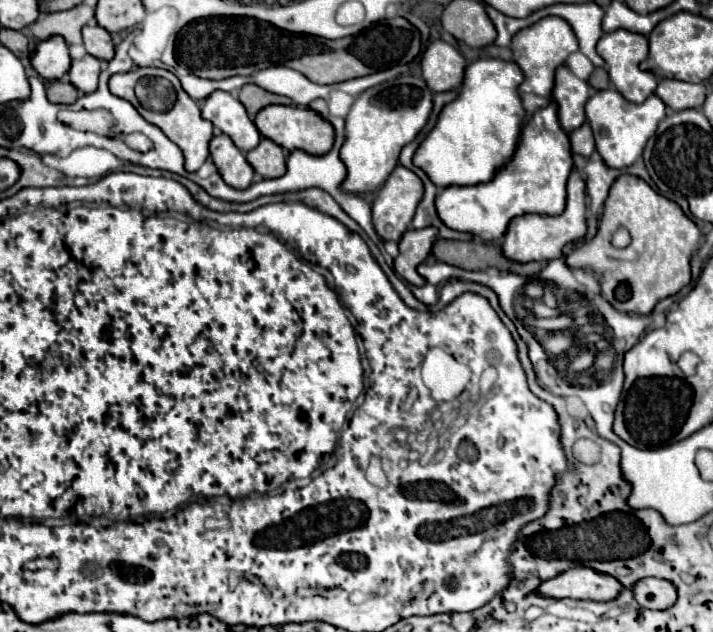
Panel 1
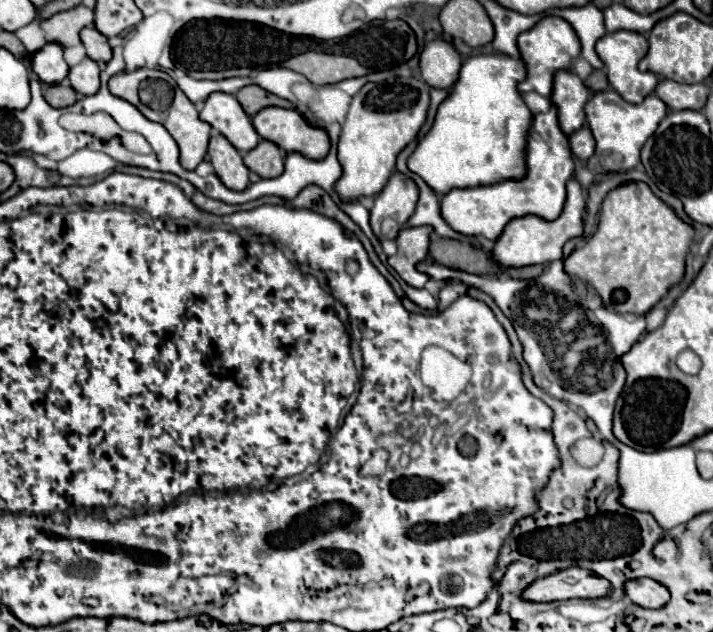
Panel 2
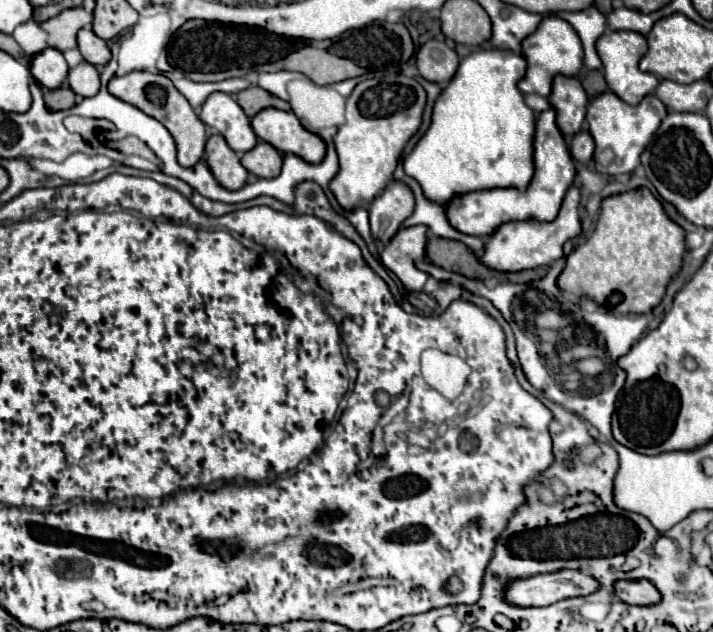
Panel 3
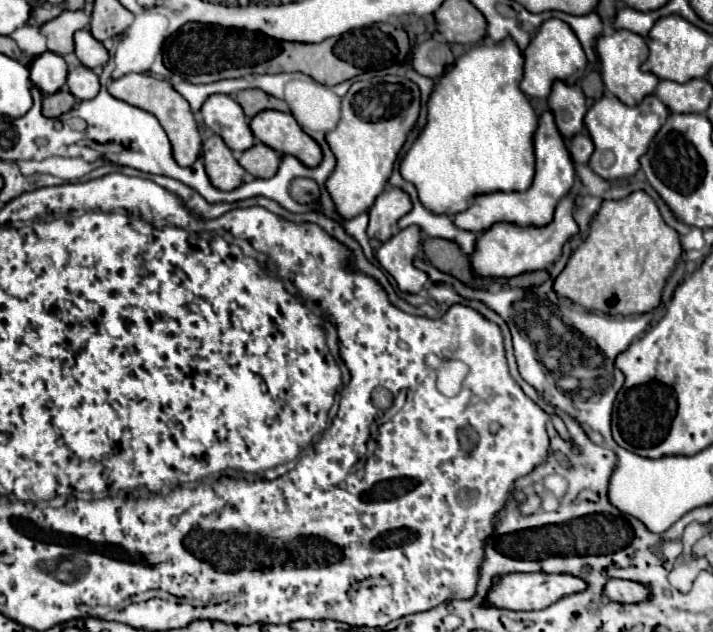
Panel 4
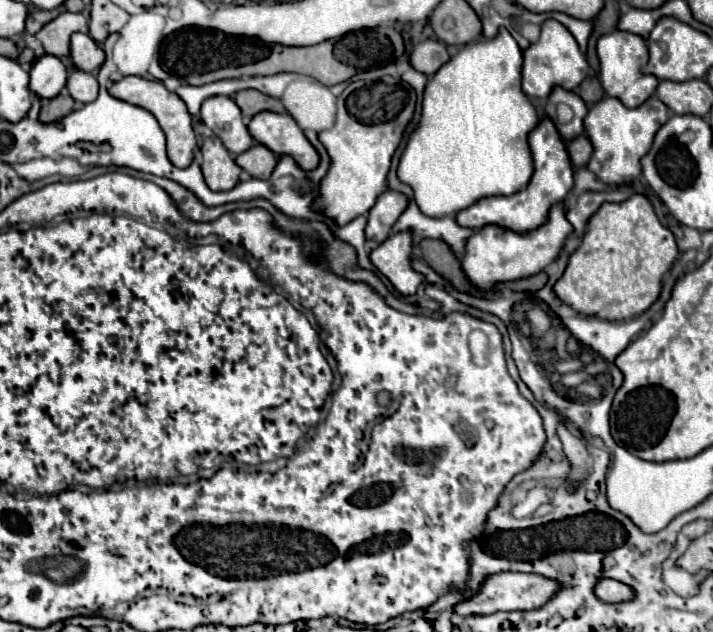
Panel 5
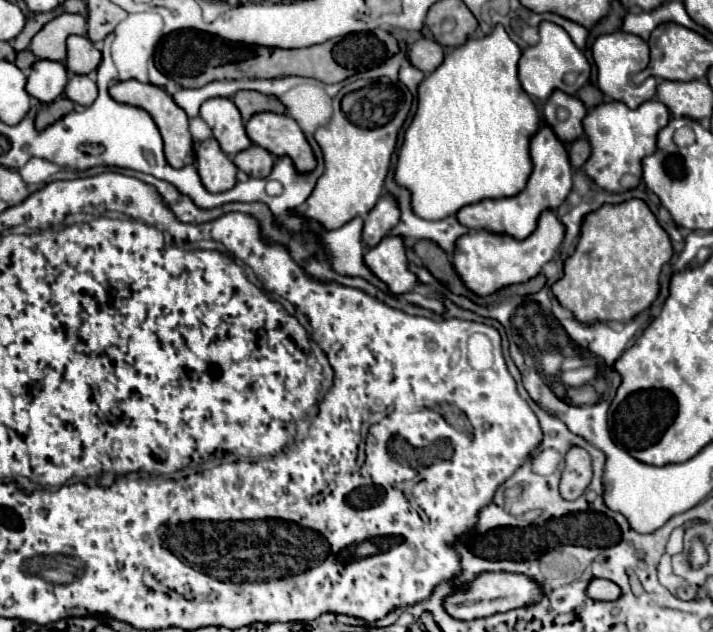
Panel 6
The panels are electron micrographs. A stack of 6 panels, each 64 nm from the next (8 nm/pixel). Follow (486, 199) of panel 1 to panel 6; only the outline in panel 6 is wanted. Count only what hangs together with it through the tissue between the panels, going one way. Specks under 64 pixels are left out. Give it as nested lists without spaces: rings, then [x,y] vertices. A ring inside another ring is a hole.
[[[542,126],[538,134],[530,142],[530,156],[534,162],[534,170],[528,178],[528,186],[512,196],[512,198],[498,198],[498,200],[482,200],[476,204],[468,204],[458,210],[456,218],[466,228],[474,230],[488,230],[492,234],[506,234],[514,240],[524,240],[538,224],[538,218],[544,210],[556,210],[562,200],[572,190],[572,166],[568,160],[568,152],[564,144],[556,138],[550,126]]]

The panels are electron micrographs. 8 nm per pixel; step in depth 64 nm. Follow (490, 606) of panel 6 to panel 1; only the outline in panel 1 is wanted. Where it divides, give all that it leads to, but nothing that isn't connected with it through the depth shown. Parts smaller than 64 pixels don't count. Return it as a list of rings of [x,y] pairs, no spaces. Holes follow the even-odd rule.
[[[570,568],[552,580],[544,580],[536,592],[544,598],[576,598],[608,602],[620,594],[622,586],[616,578],[600,574],[592,568]]]

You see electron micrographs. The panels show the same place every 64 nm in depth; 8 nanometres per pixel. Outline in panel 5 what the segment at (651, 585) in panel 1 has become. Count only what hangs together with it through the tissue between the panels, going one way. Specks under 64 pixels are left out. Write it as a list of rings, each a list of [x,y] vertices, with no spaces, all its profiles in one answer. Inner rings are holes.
[[[602,578],[596,582],[594,586],[594,594],[602,600],[602,602],[624,602],[632,598],[632,588],[626,584],[620,584],[616,580],[610,578]]]

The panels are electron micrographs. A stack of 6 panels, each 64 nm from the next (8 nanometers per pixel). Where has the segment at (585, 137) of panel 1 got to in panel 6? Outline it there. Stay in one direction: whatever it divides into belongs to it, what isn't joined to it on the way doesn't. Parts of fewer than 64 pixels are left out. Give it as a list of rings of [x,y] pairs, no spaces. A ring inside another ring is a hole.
[[[580,138],[580,140],[572,142],[568,154],[570,154],[570,164],[574,168],[582,168],[584,162],[588,160],[588,156],[590,156],[590,144],[588,144],[588,140],[586,138]]]

